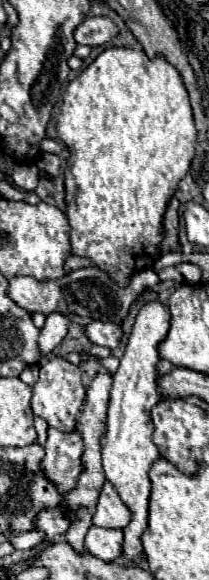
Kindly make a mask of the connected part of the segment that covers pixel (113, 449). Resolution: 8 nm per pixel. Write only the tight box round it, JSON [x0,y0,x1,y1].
[103,302,171,564]

